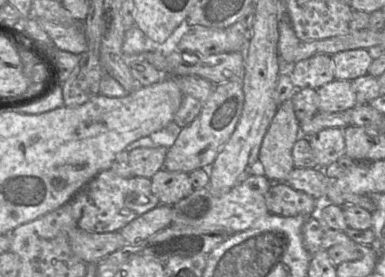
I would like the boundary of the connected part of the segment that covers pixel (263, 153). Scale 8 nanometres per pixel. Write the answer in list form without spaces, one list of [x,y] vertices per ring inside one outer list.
[[[287,99],[279,105],[259,152],[258,170],[272,183],[286,182],[294,169],[292,148],[301,135],[293,102]]]

